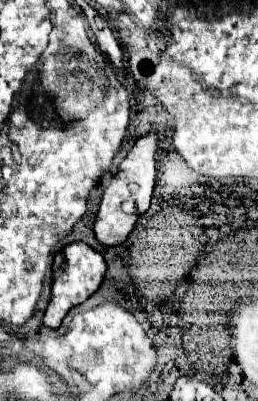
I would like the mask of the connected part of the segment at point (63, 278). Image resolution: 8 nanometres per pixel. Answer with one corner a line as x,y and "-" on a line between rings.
85,241
69,243
63,249
63,257
65,257
65,261
59,261
59,257
57,257
57,265
53,267
51,301
49,301
49,307
47,307
45,317
43,317
43,323
47,327
53,327
53,329
57,329
61,325
63,317
69,313
71,307
83,303
89,295
93,295
99,289
99,285
103,281
103,275
105,275
103,255
99,251
95,251
91,245
87,245

